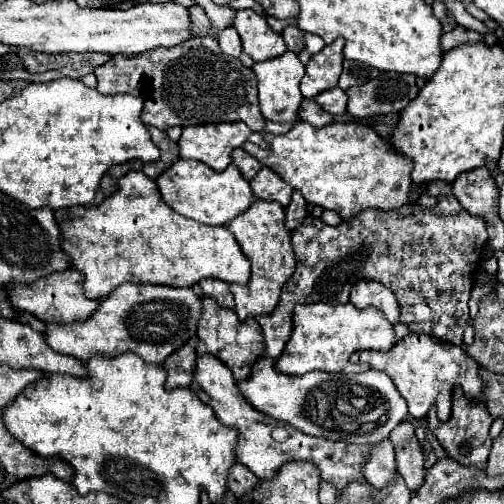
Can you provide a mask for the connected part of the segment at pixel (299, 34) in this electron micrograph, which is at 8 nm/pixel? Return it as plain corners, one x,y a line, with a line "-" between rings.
289,25
289,27
285,27
283,29
283,39
285,39
285,43
287,43
287,47
289,47
289,51
293,51
293,53
299,53
303,47
305,47
305,41
303,41
303,31
299,29
299,27
295,27
295,25

